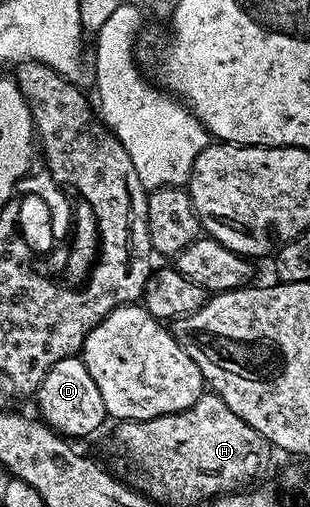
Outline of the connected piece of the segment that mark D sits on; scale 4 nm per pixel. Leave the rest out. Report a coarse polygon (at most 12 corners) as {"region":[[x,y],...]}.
{"region":[[78,355],[38,385],[41,420],[67,439],[108,421],[100,387]]}

